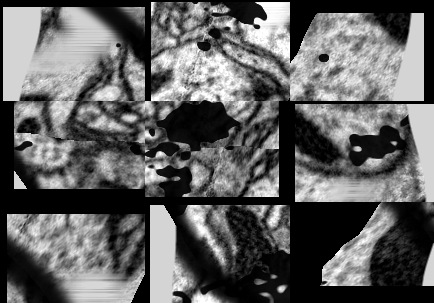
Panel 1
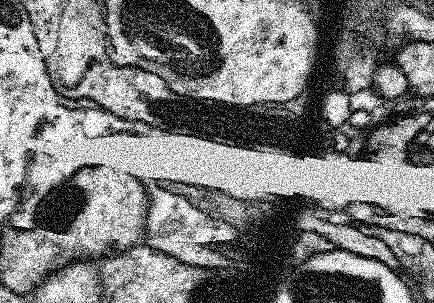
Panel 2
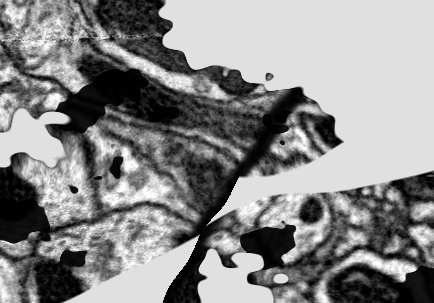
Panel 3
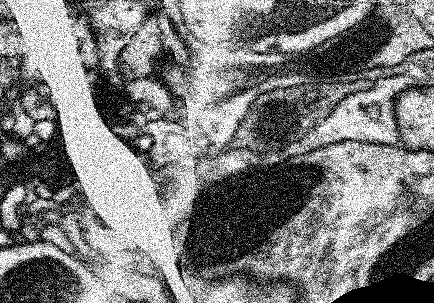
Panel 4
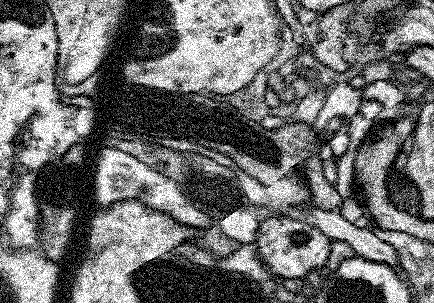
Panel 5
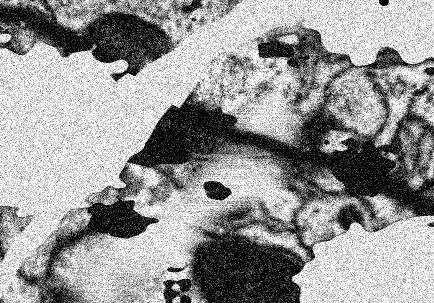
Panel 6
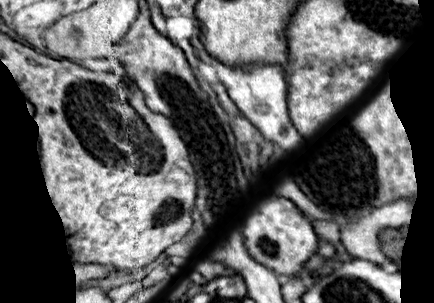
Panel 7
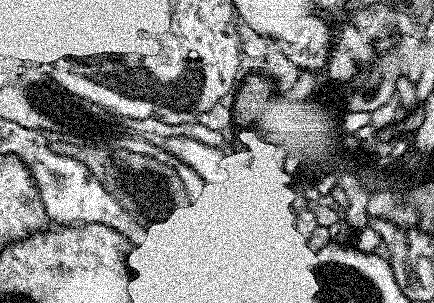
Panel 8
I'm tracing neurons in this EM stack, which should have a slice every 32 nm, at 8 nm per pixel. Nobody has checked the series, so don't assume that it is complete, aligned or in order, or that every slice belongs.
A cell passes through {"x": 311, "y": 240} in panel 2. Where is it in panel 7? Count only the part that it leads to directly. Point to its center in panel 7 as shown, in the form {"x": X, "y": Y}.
{"x": 292, "y": 290}

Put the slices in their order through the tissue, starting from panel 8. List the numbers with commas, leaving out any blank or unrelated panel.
8, 4, 3, 6, 7, 1, 5, 2

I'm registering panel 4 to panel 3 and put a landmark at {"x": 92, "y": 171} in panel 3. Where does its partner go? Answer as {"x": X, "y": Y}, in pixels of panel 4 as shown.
{"x": 389, "y": 109}

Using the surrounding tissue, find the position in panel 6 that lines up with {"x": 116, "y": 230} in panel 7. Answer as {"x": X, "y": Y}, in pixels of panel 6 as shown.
{"x": 253, "y": 72}

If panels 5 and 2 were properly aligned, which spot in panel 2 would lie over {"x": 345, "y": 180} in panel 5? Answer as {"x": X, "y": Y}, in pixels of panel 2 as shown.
{"x": 358, "y": 146}

